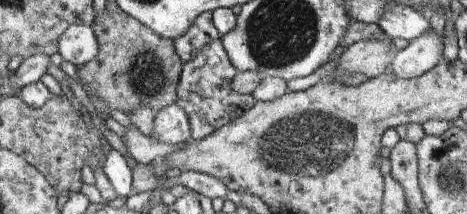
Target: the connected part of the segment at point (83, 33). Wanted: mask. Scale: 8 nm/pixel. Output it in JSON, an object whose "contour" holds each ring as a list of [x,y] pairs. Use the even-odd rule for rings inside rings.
{"contour":[[[72,24],[59,39],[59,53],[74,65],[91,62],[99,52],[99,43],[91,26]]]}

